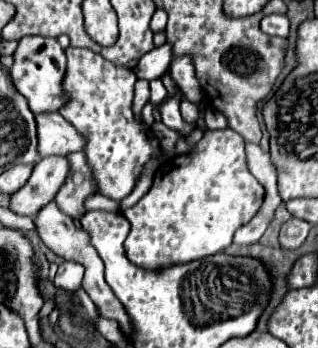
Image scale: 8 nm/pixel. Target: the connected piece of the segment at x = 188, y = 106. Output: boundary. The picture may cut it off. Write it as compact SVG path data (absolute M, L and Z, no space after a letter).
M182 101L180 103L180 113L182 113L182 117L184 117L184 121L188 121L188 123L196 123L196 119L198 119L198 115L200 115L200 109L204 109L206 105L194 105L194 103L190 103L190 101Z

